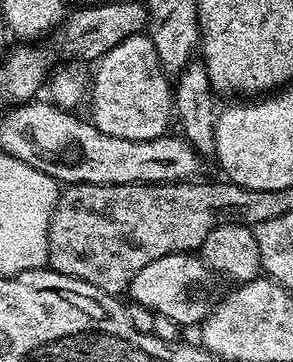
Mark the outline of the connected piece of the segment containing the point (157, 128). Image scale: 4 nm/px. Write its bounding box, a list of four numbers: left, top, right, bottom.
[89,32,173,141]

